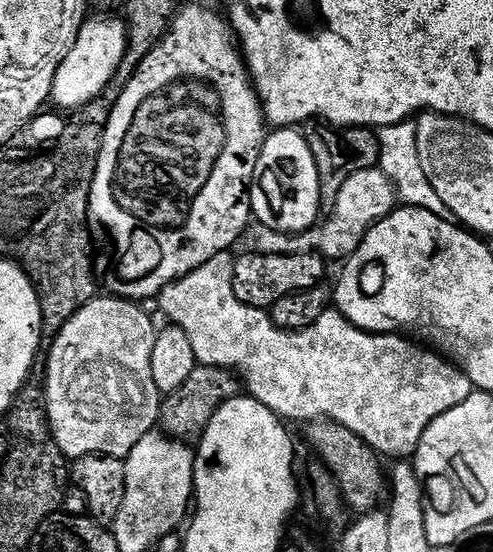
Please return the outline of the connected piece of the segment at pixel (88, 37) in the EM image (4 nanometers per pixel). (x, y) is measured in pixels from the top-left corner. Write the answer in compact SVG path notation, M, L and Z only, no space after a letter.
M92 18L89 19L82 27L78 38L74 42L74 46L70 50L70 54L66 54L66 58L62 62L62 66L58 66L58 74L54 74L54 82L52 83L51 103L60 110L79 110L103 92L104 87L114 78L114 74L118 70L118 66L124 57L124 51L128 49L128 30L123 23L119 24L116 18Z

